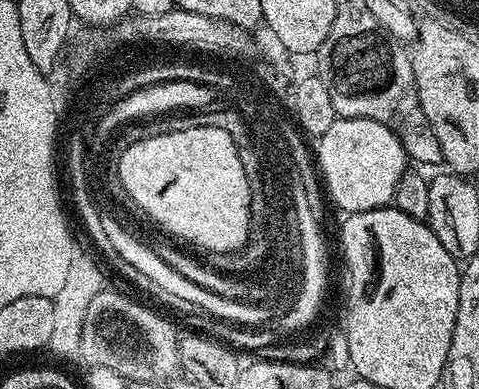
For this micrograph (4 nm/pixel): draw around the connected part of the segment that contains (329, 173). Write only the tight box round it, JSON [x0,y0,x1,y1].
[313,117,409,213]

